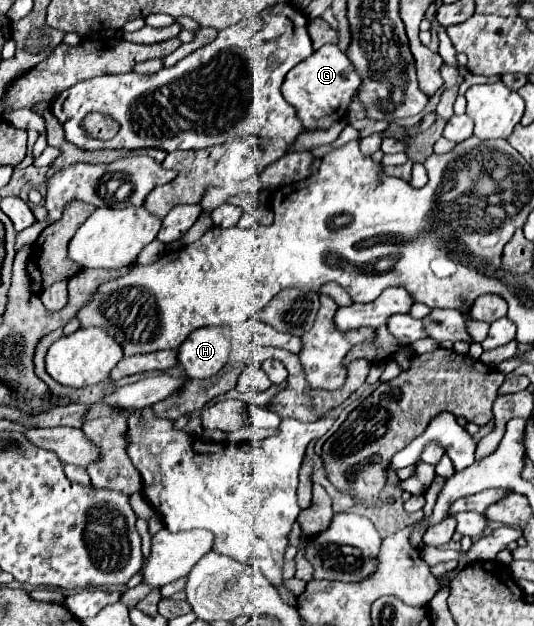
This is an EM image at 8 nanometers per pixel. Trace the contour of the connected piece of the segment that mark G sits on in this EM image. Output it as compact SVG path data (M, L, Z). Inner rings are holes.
M324 45L288 73L282 85L282 95L288 99L288 103L294 105L296 117L300 117L304 129L318 131L330 129L334 123L346 117L358 87L360 75L356 73L352 61L340 51L338 45Z

